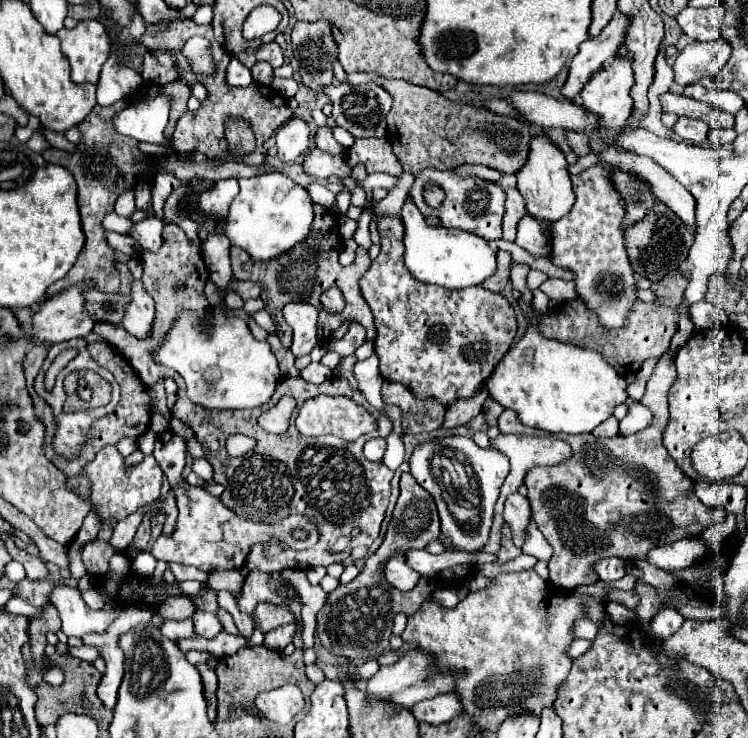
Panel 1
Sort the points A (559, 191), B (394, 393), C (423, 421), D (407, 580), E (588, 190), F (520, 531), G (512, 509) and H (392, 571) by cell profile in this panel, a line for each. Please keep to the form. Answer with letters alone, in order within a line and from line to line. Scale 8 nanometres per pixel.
A
B C
D H
E
F G

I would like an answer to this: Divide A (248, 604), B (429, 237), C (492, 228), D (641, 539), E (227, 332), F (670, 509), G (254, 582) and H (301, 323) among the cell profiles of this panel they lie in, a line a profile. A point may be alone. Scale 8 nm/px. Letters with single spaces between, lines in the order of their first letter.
A G
B
C
D F
E
H

